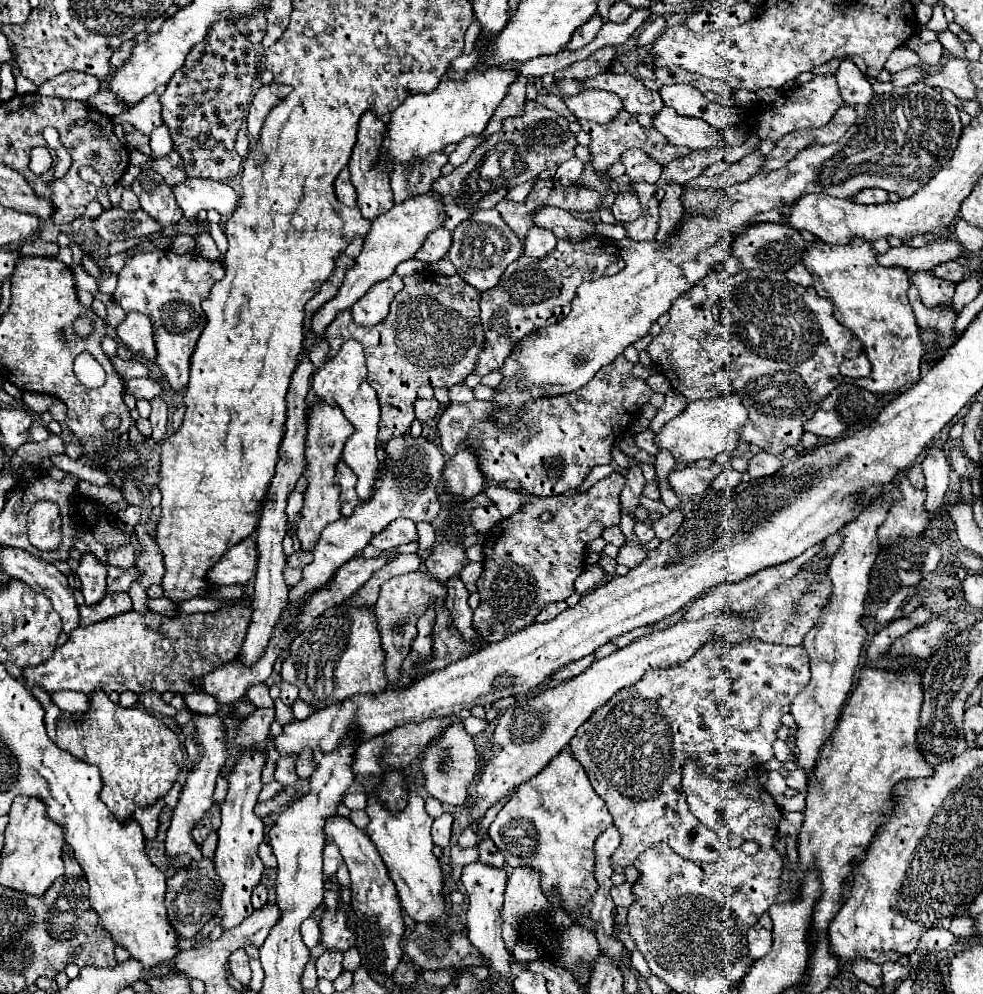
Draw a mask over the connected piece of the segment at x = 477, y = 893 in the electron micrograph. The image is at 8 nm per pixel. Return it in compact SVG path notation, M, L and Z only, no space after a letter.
M480 861L462 867L462 885L464 885L466 893L468 893L468 903L470 903L470 907L468 907L468 923L466 923L468 939L482 953L482 959L486 961L490 971L494 971L498 975L510 973L510 967L514 963L514 959L508 953L508 949L506 949L506 945L502 941L502 935L500 935L500 925L502 925L500 911L502 911L502 901L504 901L506 879L508 879L506 869L490 867L490 865L484 865Z

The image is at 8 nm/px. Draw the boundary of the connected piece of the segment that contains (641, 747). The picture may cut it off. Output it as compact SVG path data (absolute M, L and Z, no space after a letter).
M712 641L710 645L704 645L702 649L698 649L698 653L694 653L692 659L676 665L676 667L670 667L670 669L654 669L654 671L648 671L636 685L628 687L628 689L622 689L618 695L614 695L606 705L602 705L592 717L590 721L586 721L586 725L582 725L578 729L578 733L574 735L574 739L570 741L570 749L572 749L572 755L578 759L578 763L584 767L596 795L600 795L610 811L610 815L614 817L614 825L618 827L620 835L622 835L622 843L620 847L614 851L614 857L610 859L612 865L618 865L618 867L628 867L632 865L632 861L636 861L636 857L648 849L650 845L658 843L658 841L664 841L668 843L672 849L676 849L676 853L680 853L682 857L686 859L692 859L692 861L716 861L718 859L718 837L714 831L706 829L688 809L688 803L686 803L686 797L684 797L684 791L682 791L682 785L680 785L680 779L682 779L682 763L686 757L694 757L698 763L702 763L704 771L708 777L716 779L718 781L744 781L746 779L746 773L748 769L754 769L754 767L760 767L764 765L766 761L770 761L774 757L774 741L778 739L776 737L776 731L782 727L782 715L790 713L790 703L794 701L794 697L806 689L810 681L810 671L808 671L808 653L802 645L798 647L790 647L790 645L770 645L766 641L740 641L738 645L726 645L726 641Z

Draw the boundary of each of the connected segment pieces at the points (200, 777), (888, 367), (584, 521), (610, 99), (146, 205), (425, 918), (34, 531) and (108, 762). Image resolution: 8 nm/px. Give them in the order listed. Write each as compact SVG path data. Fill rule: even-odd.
M196 715L194 717L196 723L196 739L202 743L204 751L200 757L198 767L190 773L190 777L186 779L180 797L178 797L178 805L174 809L172 815L172 823L170 829L166 831L166 855L168 857L178 857L178 855L188 855L194 861L202 859L202 851L200 845L194 845L194 837L190 837L194 825L204 817L204 813L212 807L212 793L214 793L214 785L216 785L216 777L226 761L226 731L224 725L218 717L208 717L208 715Z
M854 241L850 245L814 243L802 263L814 277L814 289L818 295L832 299L836 307L836 319L842 321L864 345L864 353L872 363L872 373L866 379L854 379L858 387L874 395L890 395L898 389L920 381L920 363L924 345L920 339L920 327L916 323L912 305L906 297L910 277L900 267L880 267L876 253L866 241Z
M612 473L606 479L600 479L584 493L558 495L558 497L528 497L528 501L508 519L502 519L486 533L484 549L484 571L476 581L480 593L480 605L474 609L472 625L480 637L488 643L496 643L506 639L510 633L516 633L530 623L534 623L536 615L542 607L554 601L566 601L574 593L574 581L584 571L586 563L586 545L592 539L598 539L602 531L610 525L620 523L620 491L626 485L626 477L622 473ZM540 511L550 511L554 515L552 521L542 523Z
M584 91L574 97L564 97L564 103L578 119L588 119L594 123L612 121L622 109L620 97L608 91Z
M152 169L142 171L132 183L132 191L138 195L140 207L162 225L166 235L176 233L174 229L182 223L182 211L178 209L172 187L164 181L164 177Z
M368 791L366 797L368 797L368 801L366 801L364 811L370 817L366 833L372 839L372 843L376 845L382 861L386 863L392 881L396 883L402 907L418 923L434 923L436 921L438 927L440 925L446 927L444 897L442 897L442 887L444 887L442 869L440 869L436 855L432 853L432 847L434 847L432 837L430 837L432 819L428 817L428 813L424 809L422 797L416 791L410 791L408 805L398 813L392 813L390 809L386 809L376 791Z
M38 501L28 511L28 539L38 549L56 549L60 545L58 505Z
M100 689L88 697L90 709L82 713L82 719L74 721L72 713L62 713L56 719L56 745L100 769L100 799L110 807L118 821L126 821L138 807L148 807L170 791L180 771L180 741L170 727L152 717L146 709L124 709L112 703Z

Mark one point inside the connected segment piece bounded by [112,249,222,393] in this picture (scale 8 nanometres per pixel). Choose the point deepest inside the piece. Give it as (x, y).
(168, 288)

